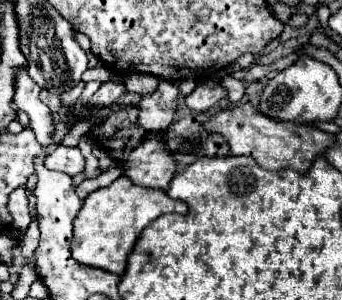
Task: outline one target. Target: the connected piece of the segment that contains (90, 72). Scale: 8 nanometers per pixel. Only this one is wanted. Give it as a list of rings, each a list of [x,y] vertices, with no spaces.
[[[102,62],[93,69],[87,69],[82,75],[82,81],[85,83],[89,81],[98,81],[100,83],[106,82],[110,80],[111,71],[110,69]]]

